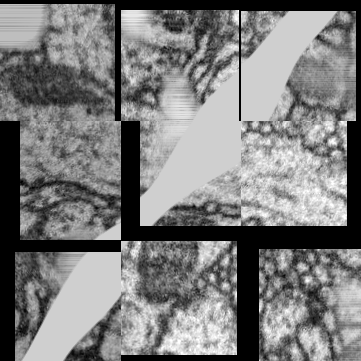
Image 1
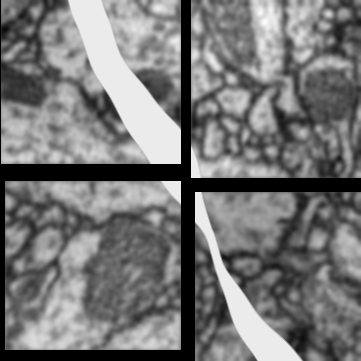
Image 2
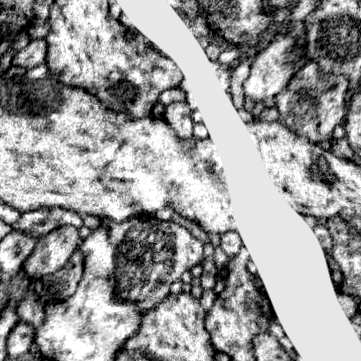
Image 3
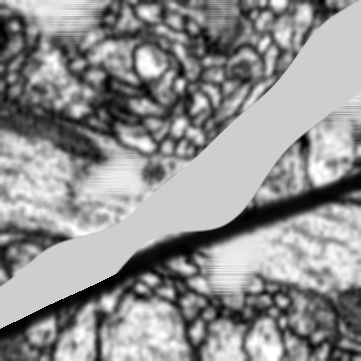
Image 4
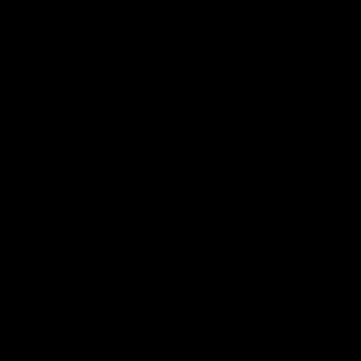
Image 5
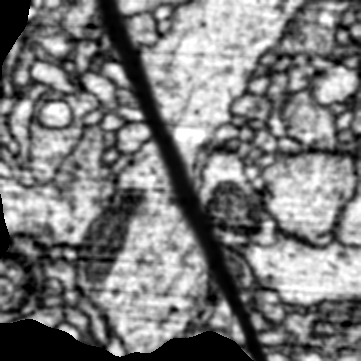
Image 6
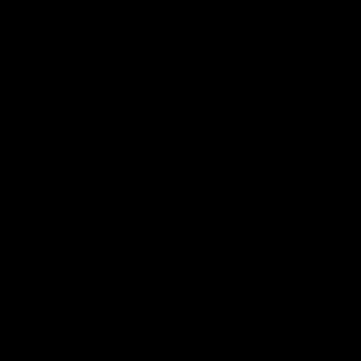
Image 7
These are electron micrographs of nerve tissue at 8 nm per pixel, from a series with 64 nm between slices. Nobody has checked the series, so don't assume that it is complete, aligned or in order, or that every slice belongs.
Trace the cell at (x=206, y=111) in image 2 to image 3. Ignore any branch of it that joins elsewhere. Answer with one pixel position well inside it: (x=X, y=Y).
(x=168, y=97)

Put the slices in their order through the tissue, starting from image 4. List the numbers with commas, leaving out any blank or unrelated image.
4, 6, 1, 3, 2

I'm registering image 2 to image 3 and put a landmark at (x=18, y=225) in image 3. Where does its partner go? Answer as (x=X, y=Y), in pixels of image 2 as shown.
(x=11, y=218)

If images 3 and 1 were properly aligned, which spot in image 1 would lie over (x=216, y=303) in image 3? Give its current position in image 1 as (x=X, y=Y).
(x=269, y=306)

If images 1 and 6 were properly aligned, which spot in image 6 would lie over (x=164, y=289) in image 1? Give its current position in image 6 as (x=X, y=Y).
(x=258, y=216)

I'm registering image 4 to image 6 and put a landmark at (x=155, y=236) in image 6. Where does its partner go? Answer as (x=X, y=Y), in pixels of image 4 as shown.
(x=40, y=163)

